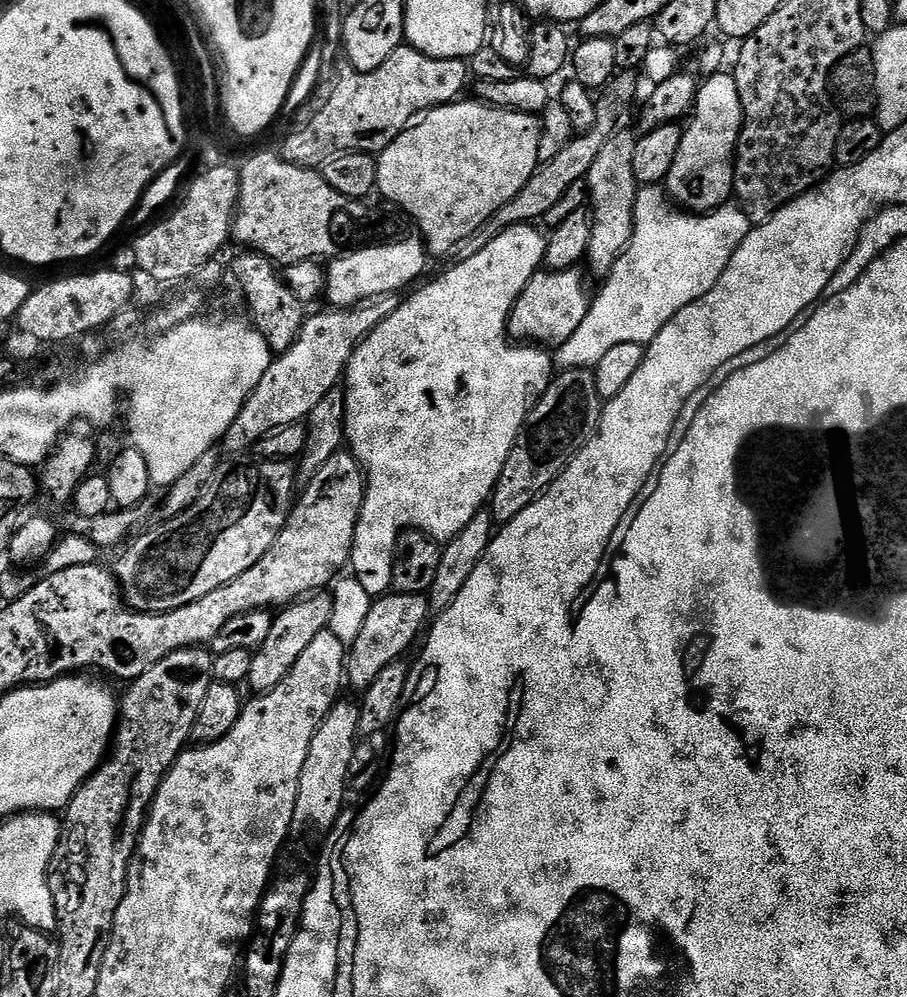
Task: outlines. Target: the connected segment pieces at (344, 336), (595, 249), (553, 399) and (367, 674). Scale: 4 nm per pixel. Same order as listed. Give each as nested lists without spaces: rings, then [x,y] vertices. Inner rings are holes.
[[[389,294],[350,308],[329,307],[328,312],[316,312],[313,316],[311,313],[300,327],[296,341],[273,359],[266,374],[262,374],[262,382],[246,398],[238,418],[224,432],[223,447],[232,452],[244,452],[247,448],[249,451],[270,430],[307,418],[310,410],[341,383],[353,350],[391,312],[398,310],[400,301],[399,295]]]
[[[617,130],[613,132],[612,137],[608,139],[606,144],[602,146],[602,150],[598,150],[598,156],[594,158],[594,166],[590,166],[586,177],[588,185],[588,204],[590,205],[590,215],[592,218],[592,229],[590,230],[590,242],[586,255],[586,265],[592,272],[601,272],[607,274],[612,271],[612,267],[616,264],[616,260],[628,248],[628,243],[632,237],[632,222],[634,220],[634,202],[636,201],[636,193],[638,185],[634,178],[634,146],[636,145],[638,136],[635,131],[623,132]]]
[[[570,368],[553,375],[551,384],[541,396],[529,407],[528,417],[520,428],[518,438],[510,450],[510,458],[506,458],[506,466],[502,466],[502,474],[498,474],[498,482],[492,491],[490,511],[492,519],[497,525],[510,523],[530,502],[547,490],[555,482],[568,463],[584,449],[587,440],[596,435],[596,428],[600,424],[602,401],[596,389],[596,373],[586,368]]]
[[[392,592],[373,599],[370,614],[366,614],[366,622],[358,633],[358,638],[347,649],[344,674],[347,687],[357,688],[357,693],[363,694],[370,682],[378,678],[378,673],[390,662],[401,659],[404,651],[421,639],[426,628],[424,618],[430,614],[430,605],[427,595],[402,594]],[[421,631],[421,632],[420,632]],[[420,636],[420,637],[419,637]]]

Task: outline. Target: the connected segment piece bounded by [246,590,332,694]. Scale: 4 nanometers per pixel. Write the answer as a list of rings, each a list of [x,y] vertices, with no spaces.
[[[324,590],[311,593],[279,609],[272,617],[270,634],[266,642],[262,642],[262,646],[252,652],[252,665],[246,681],[247,687],[252,687],[253,693],[263,694],[274,686],[278,686],[278,682],[282,682],[282,678],[290,674],[294,662],[298,662],[302,650],[306,650],[306,646],[314,642],[314,637],[326,631],[331,613],[332,597]]]

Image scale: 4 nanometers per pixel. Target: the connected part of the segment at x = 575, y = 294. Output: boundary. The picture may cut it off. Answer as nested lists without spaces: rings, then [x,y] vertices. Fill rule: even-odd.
[[[579,267],[561,272],[537,270],[526,282],[522,294],[514,302],[508,313],[508,334],[513,341],[527,342],[532,346],[543,346],[555,350],[578,330],[582,318],[586,318],[590,303],[590,292],[584,289],[584,280],[580,277]]]

